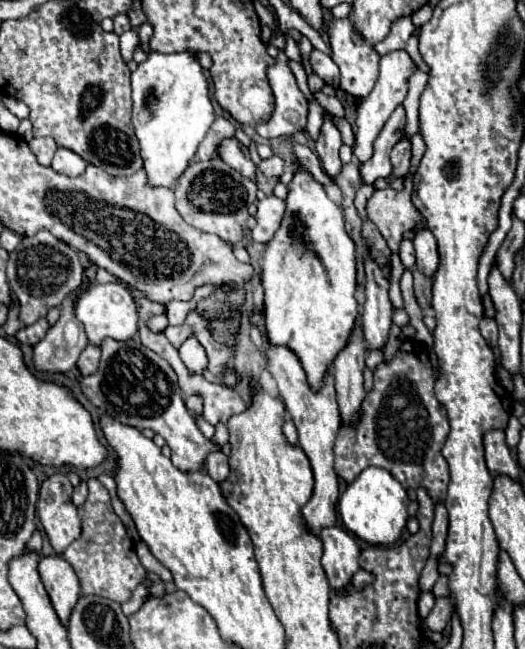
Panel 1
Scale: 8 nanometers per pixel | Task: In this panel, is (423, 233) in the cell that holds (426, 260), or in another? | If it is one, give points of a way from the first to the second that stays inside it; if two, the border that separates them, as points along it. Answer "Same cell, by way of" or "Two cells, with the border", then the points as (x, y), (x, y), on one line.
Same cell, by way of (423, 247)

